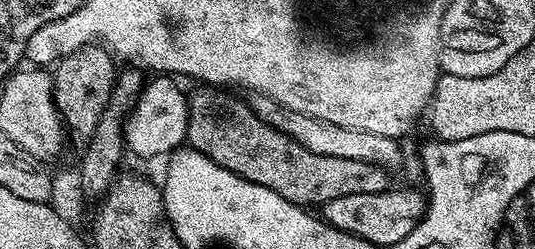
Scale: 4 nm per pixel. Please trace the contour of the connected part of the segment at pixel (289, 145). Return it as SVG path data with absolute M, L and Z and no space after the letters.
M198 88L188 98L186 111L186 137L189 149L199 150L216 164L220 164L236 176L270 188L276 196L284 196L284 200L294 202L303 208L318 208L328 200L336 200L336 196L351 196L353 193L380 193L387 189L387 171L372 163L361 162L356 159L344 159L339 156L322 156L310 152L296 140L282 134L266 122L263 122L249 105L244 106L234 98L221 94L218 88Z

